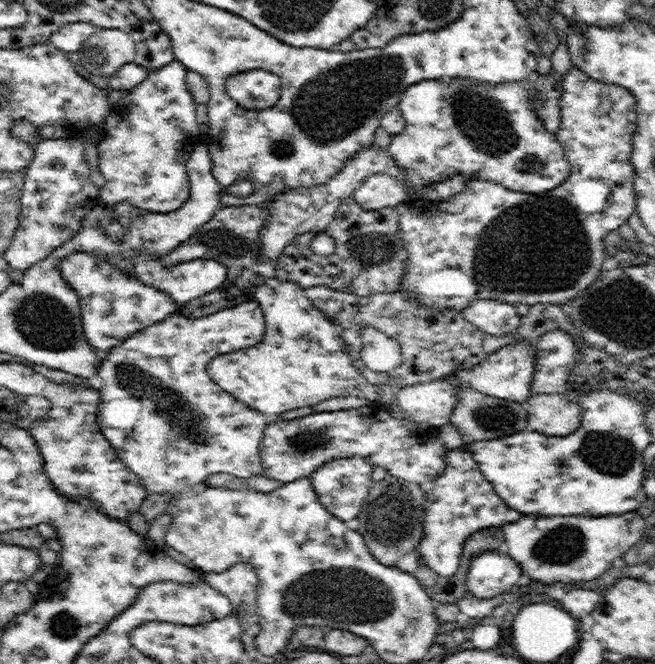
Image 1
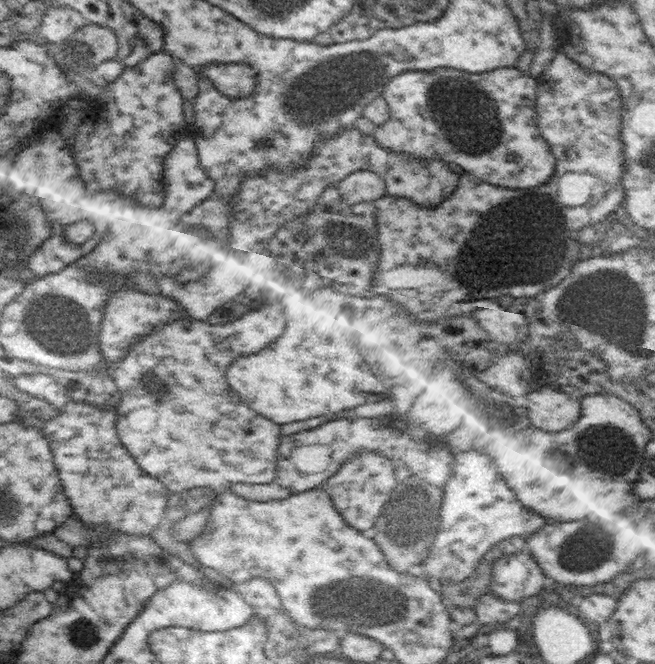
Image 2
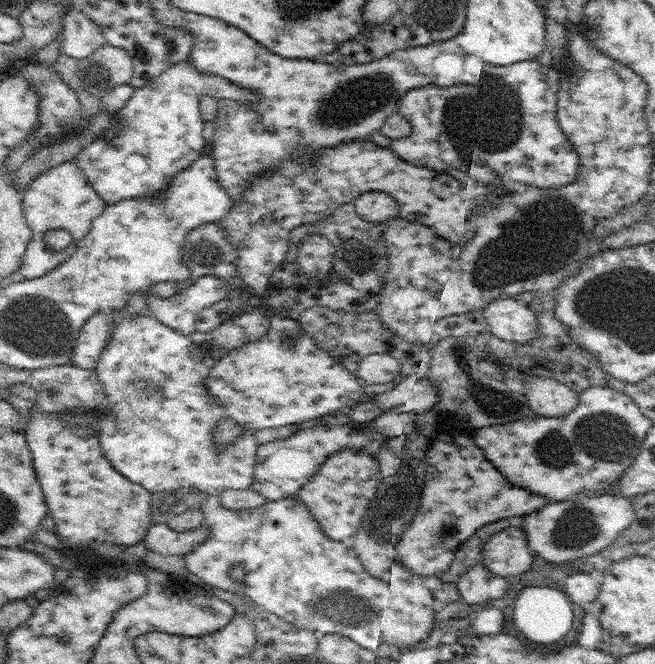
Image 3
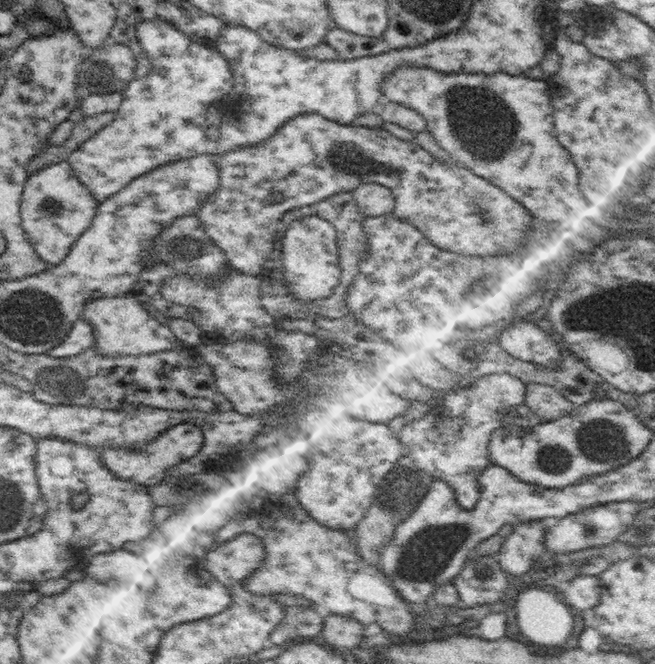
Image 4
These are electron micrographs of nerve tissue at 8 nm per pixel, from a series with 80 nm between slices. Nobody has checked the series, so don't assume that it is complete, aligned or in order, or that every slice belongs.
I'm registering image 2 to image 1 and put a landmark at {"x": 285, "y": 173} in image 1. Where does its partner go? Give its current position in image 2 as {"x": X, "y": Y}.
{"x": 267, "y": 166}

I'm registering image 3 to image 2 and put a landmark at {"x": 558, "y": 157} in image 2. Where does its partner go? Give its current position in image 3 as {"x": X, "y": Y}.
{"x": 578, "y": 152}

